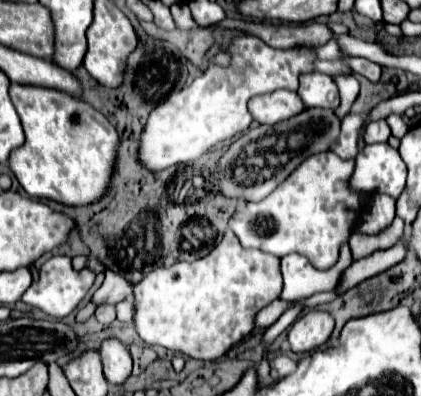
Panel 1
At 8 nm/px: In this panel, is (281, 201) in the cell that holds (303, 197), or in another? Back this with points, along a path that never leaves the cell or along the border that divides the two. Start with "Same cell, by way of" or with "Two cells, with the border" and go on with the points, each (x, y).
Same cell, by way of (291, 191)

